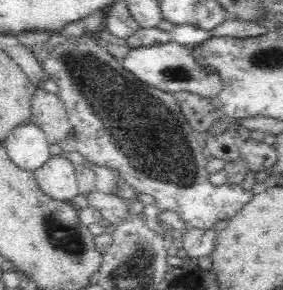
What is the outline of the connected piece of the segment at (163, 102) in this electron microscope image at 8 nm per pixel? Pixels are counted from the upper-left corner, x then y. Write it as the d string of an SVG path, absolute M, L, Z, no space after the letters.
M21 32L18 40L33 52L37 61L43 65L47 78L57 84L58 97L63 101L68 112L73 136L63 138L58 144L64 152L79 152L88 164L116 170L119 179L135 188L136 192L150 194L155 198L155 205L160 211L175 211L189 227L209 230L219 221L233 218L244 204L255 196L251 190L243 190L241 185L217 187L209 182L209 173L205 165L209 156L205 153L203 143L188 120L181 114L179 104L172 93L148 86L123 68L104 47L96 44L90 33L80 38L67 39L55 32Z

